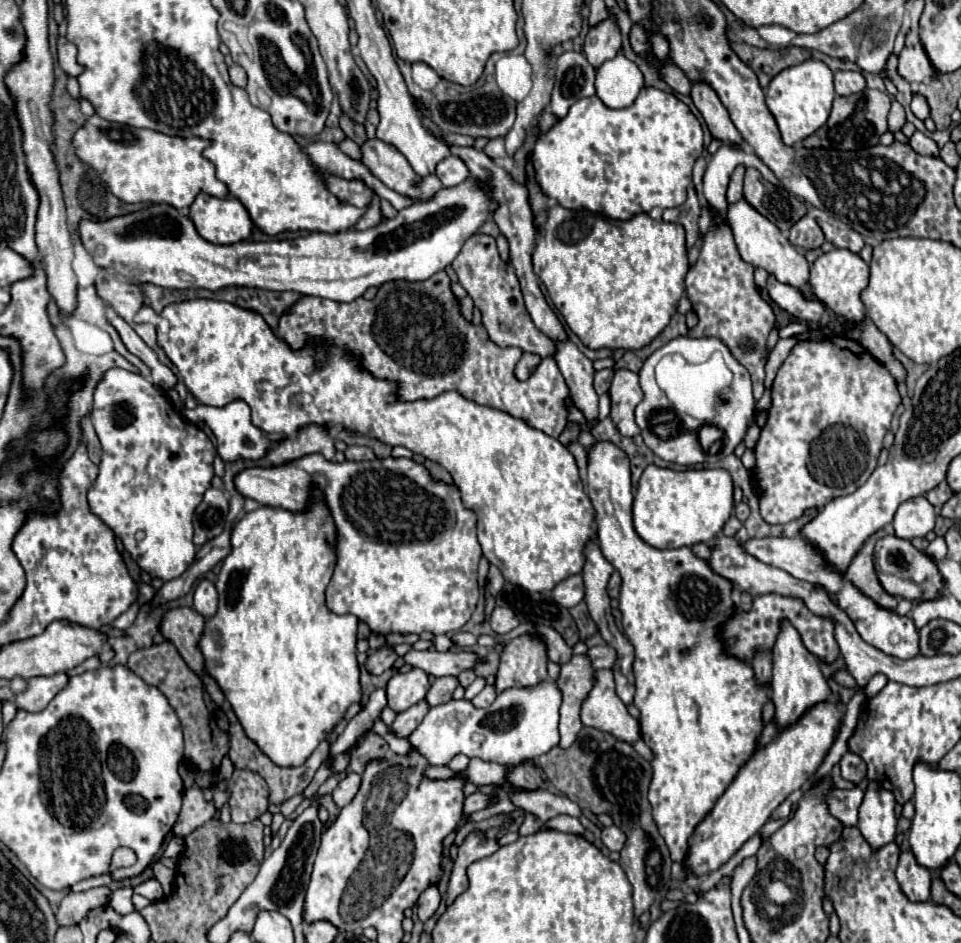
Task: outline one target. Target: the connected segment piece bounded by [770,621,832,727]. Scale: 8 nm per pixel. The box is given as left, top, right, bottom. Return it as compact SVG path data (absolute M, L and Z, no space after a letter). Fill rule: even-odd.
M780 621L780 633L774 641L772 655L774 655L774 669L772 669L770 697L772 697L774 707L776 707L774 719L780 727L786 727L786 725L798 721L798 717L810 705L820 703L820 701L828 701L832 697L832 691L828 687L826 677L820 671L816 657L812 653L808 653L808 649L804 647L804 643L800 639L800 633L792 627L790 621Z

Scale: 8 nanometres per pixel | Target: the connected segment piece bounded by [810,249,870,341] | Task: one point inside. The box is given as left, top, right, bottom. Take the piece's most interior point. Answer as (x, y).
(837, 277)

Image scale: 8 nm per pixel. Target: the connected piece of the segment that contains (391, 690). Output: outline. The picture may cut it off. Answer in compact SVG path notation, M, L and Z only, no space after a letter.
M410 669L406 673L396 673L386 685L388 707L400 713L416 705L420 699L424 699L428 689L430 689L430 681L422 669Z

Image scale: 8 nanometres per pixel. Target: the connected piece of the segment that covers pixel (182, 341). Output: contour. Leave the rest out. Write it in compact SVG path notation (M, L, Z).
M194 299L194 301L182 301L182 303L172 303L172 305L166 305L162 309L162 321L158 325L158 345L166 351L168 359L178 367L178 373L184 381L184 385L188 387L188 391L204 405L214 405L214 407L224 407L226 403L234 401L234 399L244 399L250 409L252 409L252 423L262 429L264 433L284 433L286 437L292 437L296 435L302 427L306 425L342 425L346 431L350 433L356 433L356 435L368 435L372 439L378 439L382 441L384 445L402 445L406 449L410 449L412 453L418 453L418 455L424 455L426 459L430 461L436 461L440 463L454 479L454 485L458 487L460 495L462 495L462 505L470 511L476 513L478 517L478 541L482 545L482 551L486 555L486 559L496 565L500 569L500 573L504 575L504 579L512 585L518 585L526 591L538 591L538 593L546 593L550 591L556 583L564 581L566 577L570 575L576 575L582 571L584 567L584 545L586 541L594 539L596 537L596 529L594 529L594 513L592 513L592 505L590 505L590 499L588 495L584 493L584 485L582 485L582 479L578 475L578 469L576 469L576 461L572 457L572 453L568 451L566 445L562 445L558 439L554 437L548 437L546 433L538 431L538 429L532 429L524 419L516 419L500 409L492 409L492 407L484 407L484 405L478 405L474 401L468 401L466 397L462 397L460 393L456 391L446 391L446 393L440 393L436 395L434 399L418 399L418 401L400 401L398 397L398 385L394 381L388 381L388 379L376 379L372 377L372 373L368 373L362 363L360 363L360 357L358 355L352 355L348 353L346 349L342 347L318 347L314 343L318 341L308 341L302 349L292 349L290 345L284 345L284 341L280 341L280 337L276 337L272 333L272 329L268 327L268 323L264 321L264 317L256 311L250 311L250 309L242 309L238 305L232 305L232 303L226 303L226 301L214 301L214 299Z

